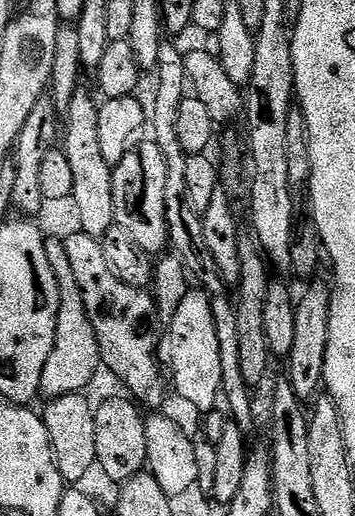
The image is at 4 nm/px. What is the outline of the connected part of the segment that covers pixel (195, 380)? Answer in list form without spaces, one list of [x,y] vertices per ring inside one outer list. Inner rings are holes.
[[[188,290],[181,298],[181,306],[169,317],[171,333],[165,340],[171,343],[171,376],[175,379],[175,392],[187,404],[192,404],[200,414],[206,414],[220,403],[223,391],[221,378],[221,346],[217,346],[217,326],[213,322],[211,298],[202,290]]]

